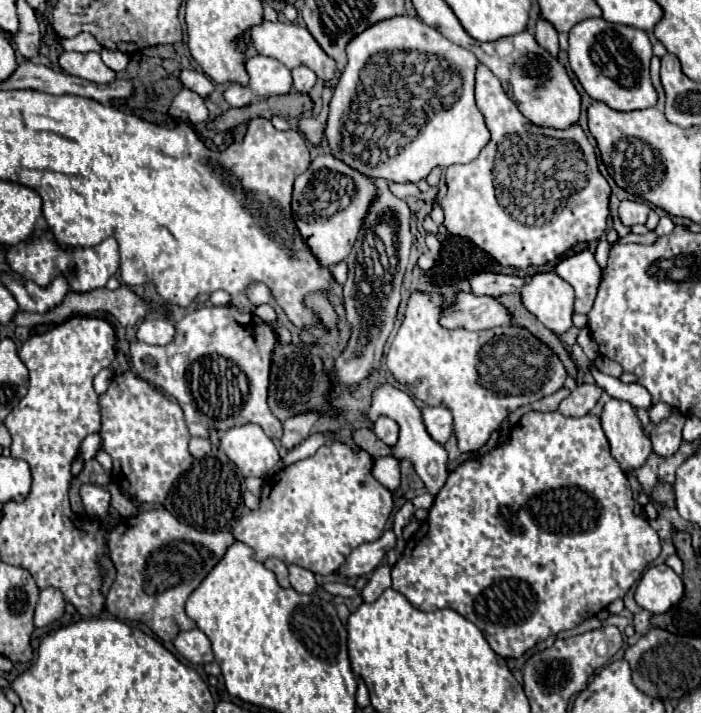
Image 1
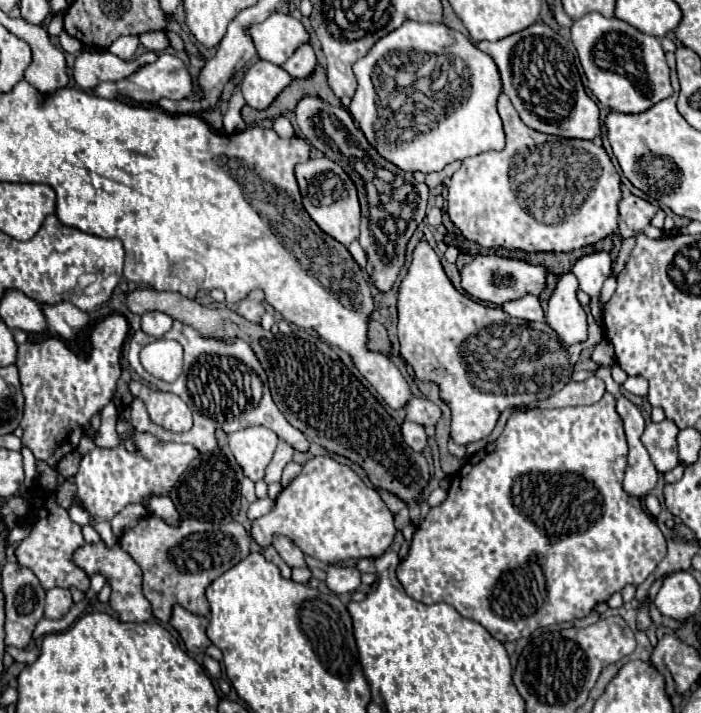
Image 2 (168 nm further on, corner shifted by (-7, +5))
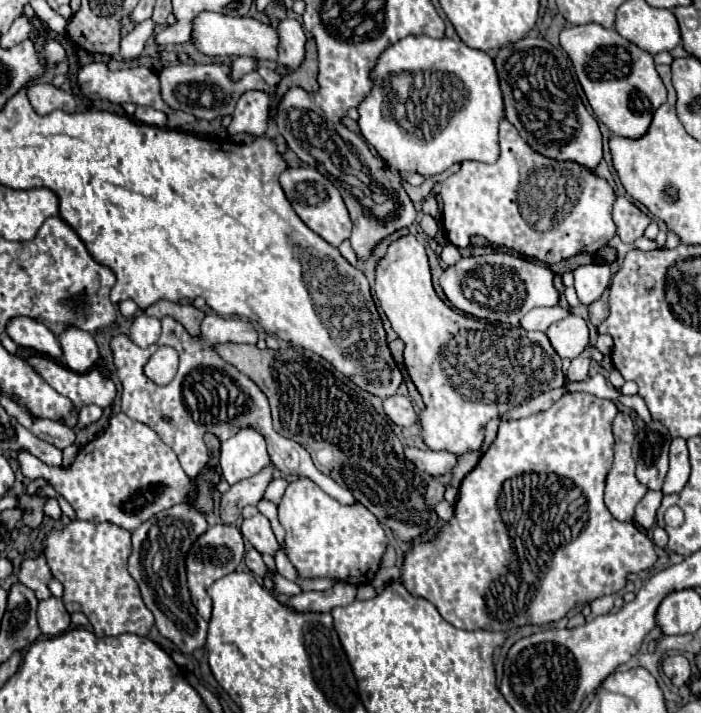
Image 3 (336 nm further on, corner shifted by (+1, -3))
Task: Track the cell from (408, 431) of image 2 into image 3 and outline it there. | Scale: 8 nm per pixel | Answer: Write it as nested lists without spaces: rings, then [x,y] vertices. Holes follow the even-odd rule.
[[[405,447],[405,457],[417,465],[417,469],[429,473],[429,475],[443,475],[455,467],[457,457],[453,453],[443,451],[431,451],[431,449],[417,449],[417,447]]]

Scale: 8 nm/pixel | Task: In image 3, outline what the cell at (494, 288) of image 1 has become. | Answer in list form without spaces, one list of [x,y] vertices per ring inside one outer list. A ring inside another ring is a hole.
[[[487,253],[479,257],[467,257],[447,267],[439,279],[447,299],[463,313],[477,319],[499,321],[519,325],[519,319],[533,307],[555,307],[557,291],[553,287],[553,273],[547,265],[519,259],[507,253]]]

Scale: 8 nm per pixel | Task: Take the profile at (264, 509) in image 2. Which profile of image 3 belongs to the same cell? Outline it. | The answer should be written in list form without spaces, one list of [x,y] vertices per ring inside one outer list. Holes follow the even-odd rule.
[[[257,513],[251,519],[245,519],[243,525],[241,525],[241,533],[259,553],[275,555],[279,551],[279,545],[275,541],[273,531],[271,531],[269,519],[265,515],[261,515],[261,513]]]

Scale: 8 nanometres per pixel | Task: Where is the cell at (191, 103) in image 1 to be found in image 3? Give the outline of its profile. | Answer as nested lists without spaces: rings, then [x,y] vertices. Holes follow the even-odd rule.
[[[137,107],[135,115],[137,121],[143,121],[147,125],[155,125],[155,127],[165,127],[167,125],[167,113],[157,111],[153,107]]]

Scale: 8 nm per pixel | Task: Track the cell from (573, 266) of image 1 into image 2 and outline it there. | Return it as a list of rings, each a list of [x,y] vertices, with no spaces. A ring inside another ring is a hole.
[[[605,251],[585,255],[573,265],[571,271],[579,279],[579,289],[591,297],[597,297],[605,279],[611,275],[611,257]]]

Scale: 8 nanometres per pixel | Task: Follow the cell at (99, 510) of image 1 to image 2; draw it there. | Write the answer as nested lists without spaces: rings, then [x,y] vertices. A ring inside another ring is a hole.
[[[119,419],[117,433],[121,443],[113,449],[95,447],[87,455],[83,455],[79,471],[73,477],[77,485],[77,495],[81,499],[81,507],[103,521],[111,521],[111,517],[115,517],[115,513],[119,513],[129,503],[145,505],[153,495],[169,495],[173,485],[189,467],[189,463],[199,455],[193,445],[167,443],[159,441],[159,437],[151,433],[139,433],[125,419]],[[127,439],[133,439],[137,451],[125,449]]]

